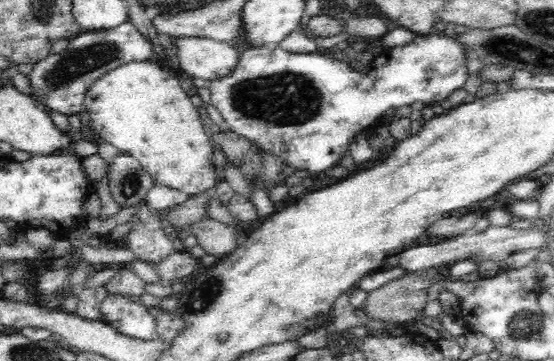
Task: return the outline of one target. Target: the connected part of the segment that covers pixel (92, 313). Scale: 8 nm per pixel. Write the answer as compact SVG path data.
M101 268L97 274L93 274L85 280L85 284L83 284L85 292L81 294L81 302L79 302L75 316L79 316L81 320L87 320L87 322L103 322L105 320L101 314L101 304L95 298L95 290L97 290L97 286L107 284L113 276L115 276L113 268Z

